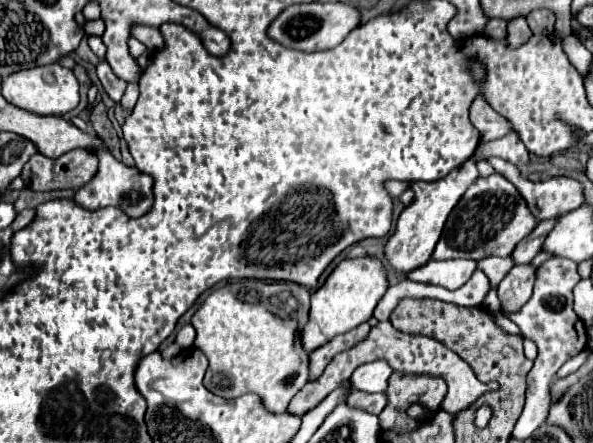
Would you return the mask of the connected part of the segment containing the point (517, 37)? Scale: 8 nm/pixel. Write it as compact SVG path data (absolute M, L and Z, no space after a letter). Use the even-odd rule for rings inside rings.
M517 17L509 22L507 27L507 41L509 47L517 48L520 47L523 43L525 43L531 35L533 35L532 31L529 28L527 20L525 17Z

